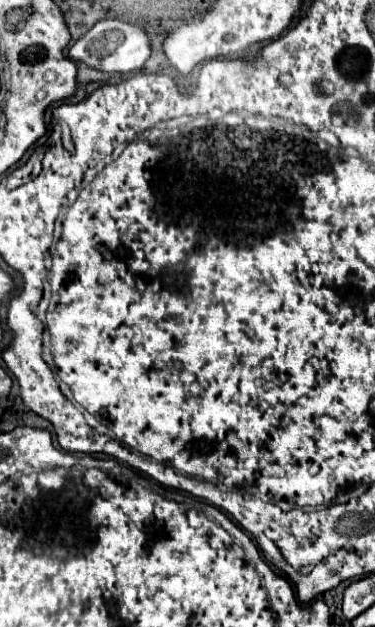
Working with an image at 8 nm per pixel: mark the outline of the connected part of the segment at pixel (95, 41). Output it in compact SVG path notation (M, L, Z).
M103 19L95 23L83 39L79 39L71 49L69 57L75 61L83 61L93 69L107 71L107 73L129 73L139 71L143 63L151 55L151 39L147 35L147 29L143 25L127 23L121 19Z

